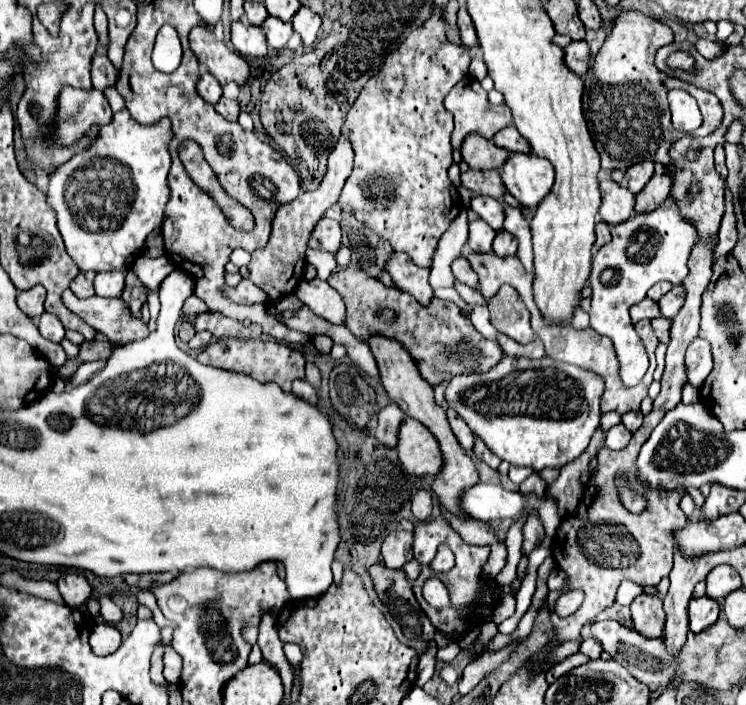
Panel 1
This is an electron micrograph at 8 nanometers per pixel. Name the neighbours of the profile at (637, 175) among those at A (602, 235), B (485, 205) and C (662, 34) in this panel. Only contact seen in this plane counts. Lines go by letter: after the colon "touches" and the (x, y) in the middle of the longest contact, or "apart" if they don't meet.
A: apart
B: apart
C: touches (640, 162)

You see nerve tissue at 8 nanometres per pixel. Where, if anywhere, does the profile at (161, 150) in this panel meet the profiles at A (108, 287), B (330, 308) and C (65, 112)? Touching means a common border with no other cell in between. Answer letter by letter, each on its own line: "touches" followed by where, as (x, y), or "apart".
A: touches (112, 270)
B: apart
C: touches (109, 123)

